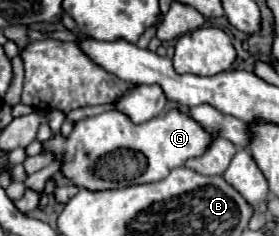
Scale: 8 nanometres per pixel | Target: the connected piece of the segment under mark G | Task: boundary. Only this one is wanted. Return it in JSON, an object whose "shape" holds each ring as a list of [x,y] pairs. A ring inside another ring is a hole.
{"shape":[[[169,109],[165,115],[139,125],[131,123],[131,119],[121,111],[107,111],[85,121],[77,121],[69,139],[63,139],[57,133],[43,143],[43,149],[65,157],[63,173],[77,187],[103,191],[165,179],[171,169],[185,165],[185,161],[195,155],[203,155],[203,151],[211,147],[211,139],[217,139],[217,135],[203,131],[191,115],[179,109]]]}

